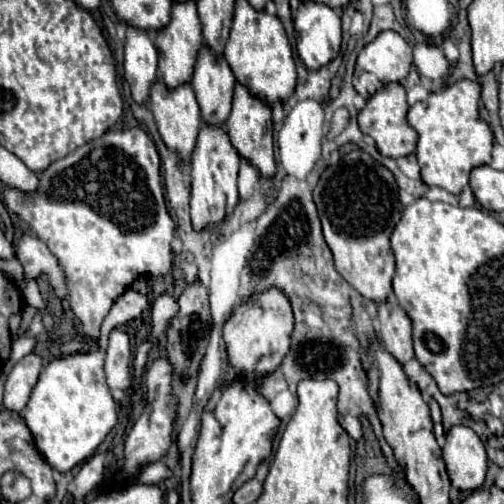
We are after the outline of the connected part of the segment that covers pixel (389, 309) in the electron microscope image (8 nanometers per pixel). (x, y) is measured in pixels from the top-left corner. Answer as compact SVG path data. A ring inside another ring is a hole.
M390 296L378 304L378 332L386 350L406 364L414 358L412 350L412 322L410 316L398 306L396 298Z

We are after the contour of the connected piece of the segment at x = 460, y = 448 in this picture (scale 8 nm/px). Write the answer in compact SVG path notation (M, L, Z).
M452 426L446 432L442 456L456 490L476 490L484 484L488 456L478 434L468 426Z

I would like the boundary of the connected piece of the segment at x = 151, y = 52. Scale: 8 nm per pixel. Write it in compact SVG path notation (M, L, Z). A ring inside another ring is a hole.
M128 26L124 52L126 82L130 84L134 102L144 106L148 104L150 88L158 78L158 50L154 48L152 38L146 32Z

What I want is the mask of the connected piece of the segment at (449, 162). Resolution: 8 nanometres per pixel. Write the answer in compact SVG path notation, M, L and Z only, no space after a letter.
M456 82L446 90L432 94L428 102L416 102L408 110L408 124L418 132L416 158L420 164L422 182L426 186L444 188L450 194L460 194L468 184L470 170L490 164L492 130L478 114L480 86L476 82Z

